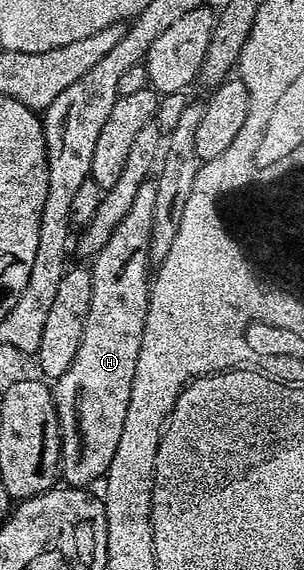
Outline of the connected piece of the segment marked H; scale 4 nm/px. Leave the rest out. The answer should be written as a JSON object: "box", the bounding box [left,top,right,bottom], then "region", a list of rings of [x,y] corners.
{"box":[53,182,157,486],"region":[[[148,182],[141,186],[141,190],[137,190],[137,198],[133,198],[133,206],[129,206],[129,214],[125,214],[125,218],[121,218],[121,222],[117,226],[117,230],[113,230],[113,235],[109,237],[109,242],[105,242],[105,246],[101,246],[101,250],[90,261],[91,281],[93,282],[93,298],[89,306],[89,314],[85,318],[85,330],[81,334],[81,346],[77,346],[77,358],[73,358],[73,366],[69,366],[69,370],[65,370],[65,374],[61,374],[59,379],[54,381],[53,391],[55,394],[55,409],[59,415],[59,426],[64,433],[65,443],[61,448],[61,476],[63,476],[68,485],[71,486],[91,486],[94,480],[102,481],[107,475],[109,466],[113,462],[113,454],[117,454],[117,442],[121,442],[121,429],[125,426],[125,414],[129,410],[129,398],[133,390],[133,378],[137,370],[137,358],[141,354],[141,338],[145,330],[145,318],[147,317],[147,302],[151,299],[151,280],[149,272],[147,276],[147,267],[153,264],[151,259],[151,251],[149,250],[149,242],[151,241],[151,231],[153,230],[153,205],[157,203],[157,190],[154,183]]]}

